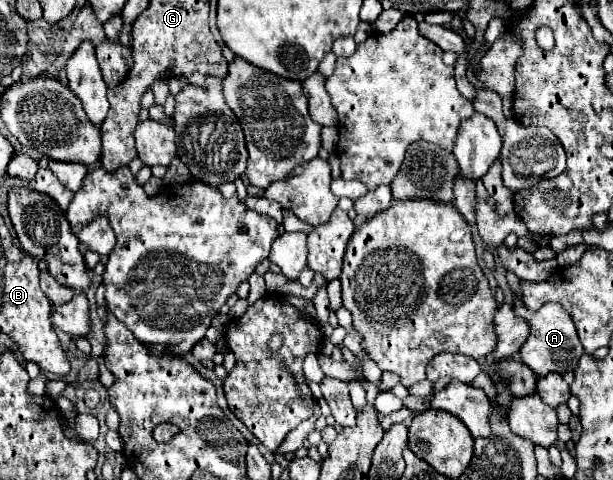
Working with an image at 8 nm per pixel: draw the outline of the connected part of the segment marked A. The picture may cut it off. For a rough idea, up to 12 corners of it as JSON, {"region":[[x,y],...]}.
{"region":[[513,299],[531,323],[519,351],[539,377],[575,371],[585,351],[559,303],[539,311]]}

